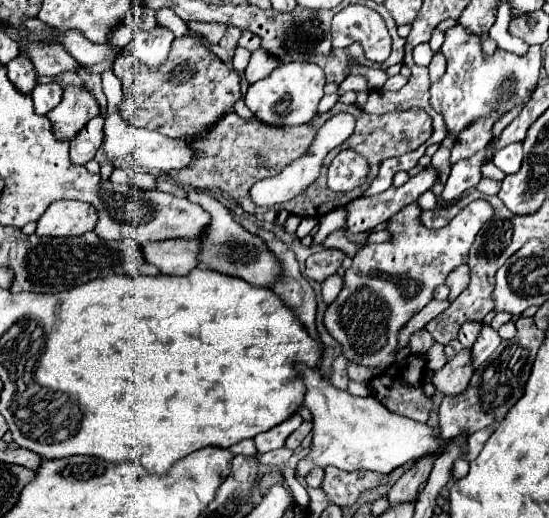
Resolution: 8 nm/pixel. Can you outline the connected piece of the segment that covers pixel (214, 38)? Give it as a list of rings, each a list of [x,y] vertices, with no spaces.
[[[187,23],[193,31],[199,31],[207,37],[207,41],[211,45],[217,45],[221,41],[221,37],[225,35],[227,27],[223,23]]]

